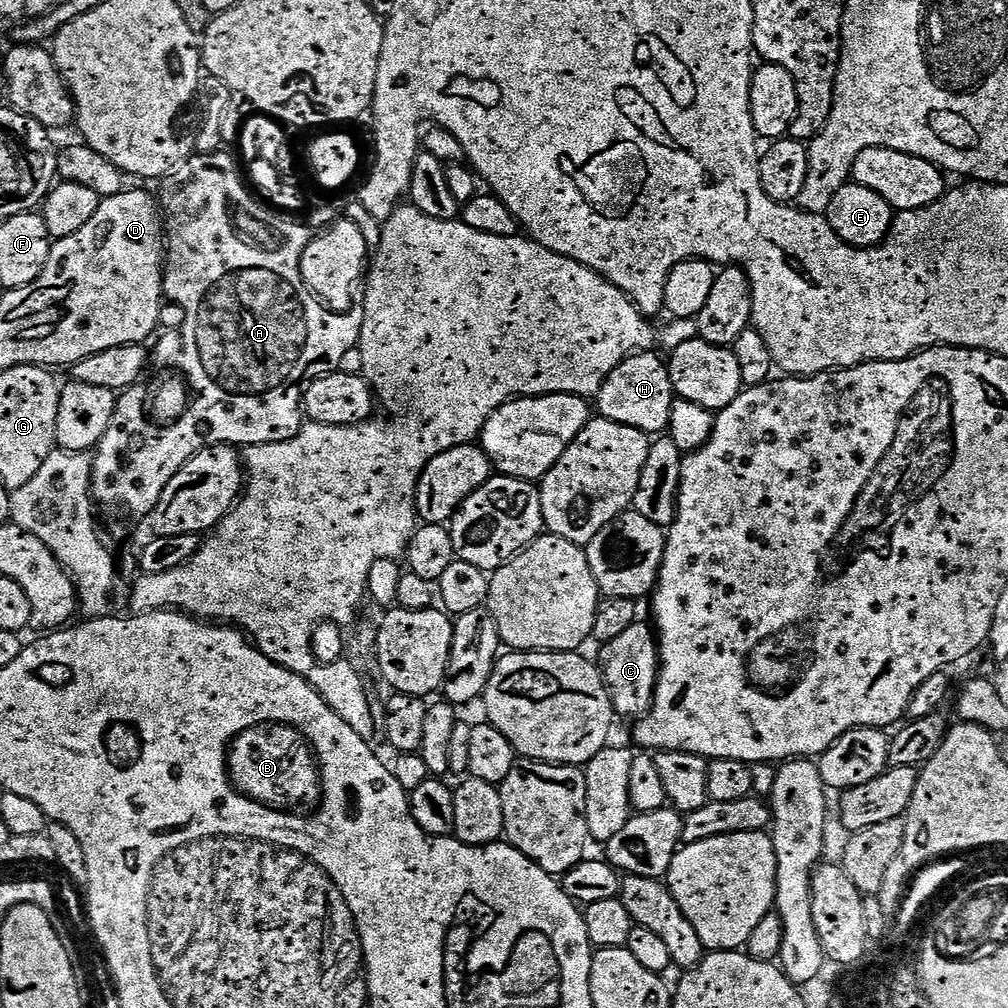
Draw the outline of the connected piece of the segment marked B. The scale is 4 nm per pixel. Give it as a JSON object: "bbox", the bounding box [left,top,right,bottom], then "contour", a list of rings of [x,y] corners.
{"bbox":[228,724,322,810],"contour":[[[256,724],[238,734],[228,750],[228,774],[237,792],[277,810],[296,810],[304,803],[315,805],[322,791],[320,769],[312,745],[291,724]]]}

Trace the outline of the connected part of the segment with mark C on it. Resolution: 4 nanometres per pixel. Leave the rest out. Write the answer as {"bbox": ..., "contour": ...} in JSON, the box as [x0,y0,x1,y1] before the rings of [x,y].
{"bbox":[598,622,660,717],"contour":[[[637,622],[630,626],[630,630],[625,630],[618,638],[614,638],[614,642],[603,645],[599,651],[598,667],[612,699],[613,713],[617,717],[647,716],[656,693],[656,675],[660,672],[658,637],[653,625]]]}

